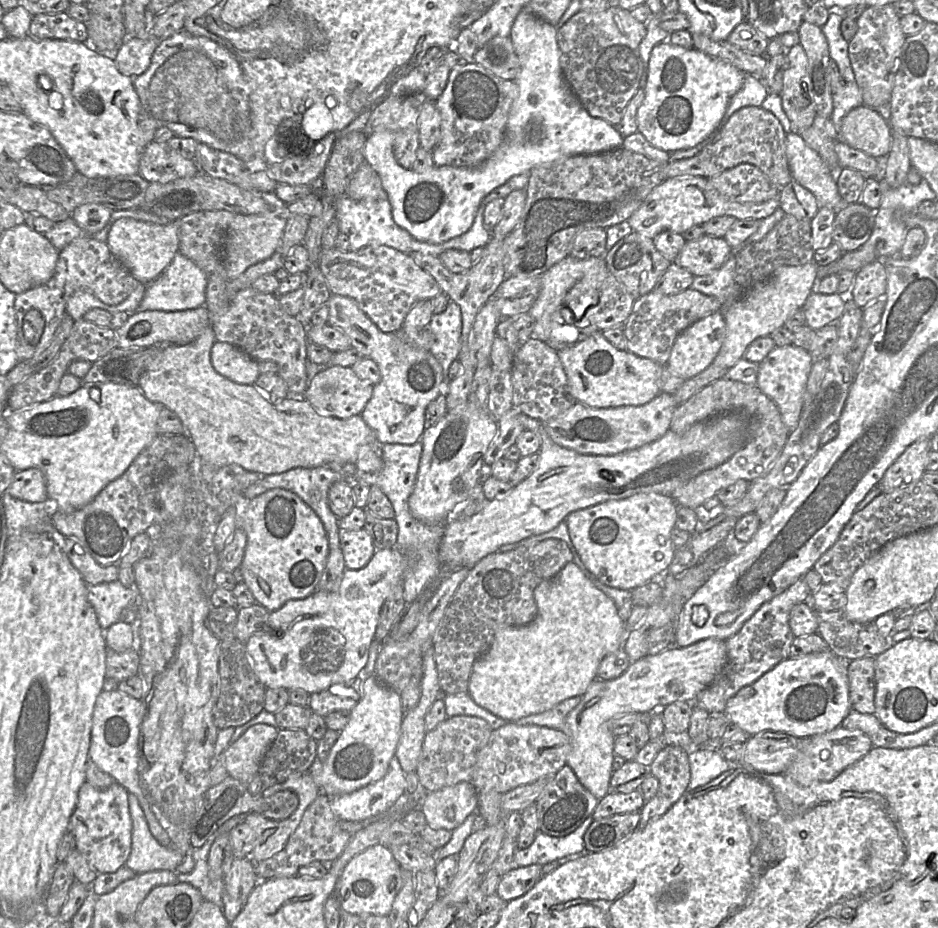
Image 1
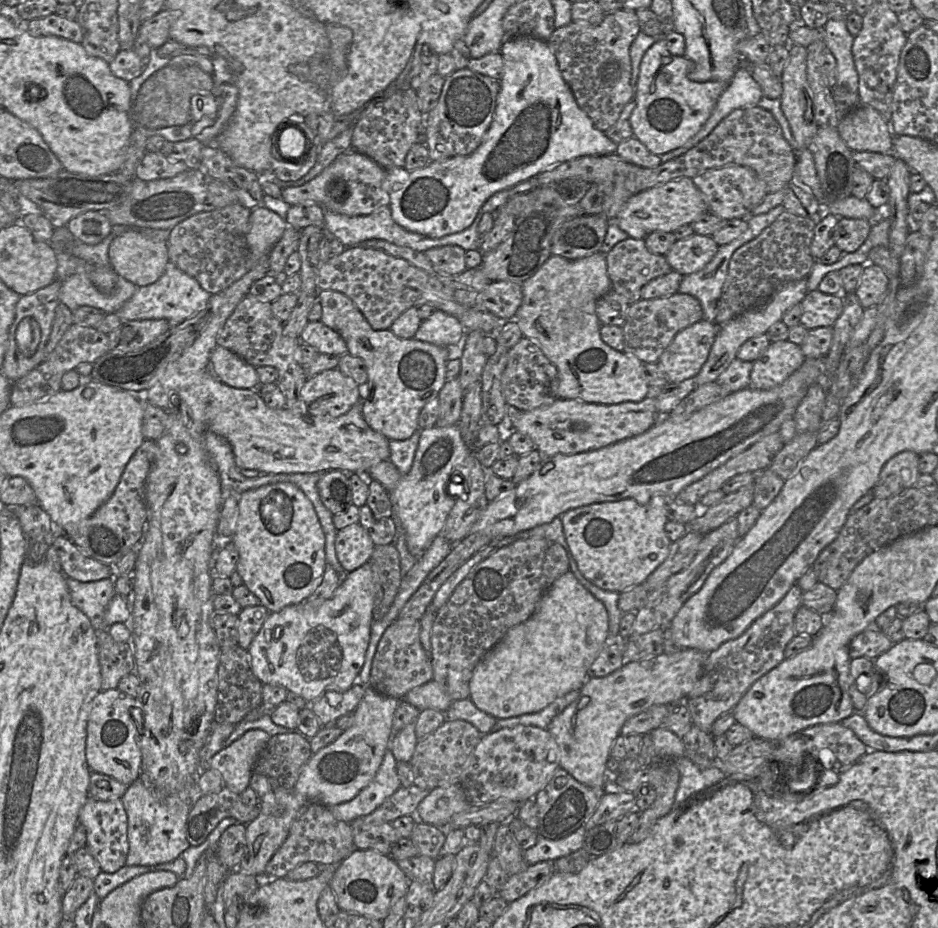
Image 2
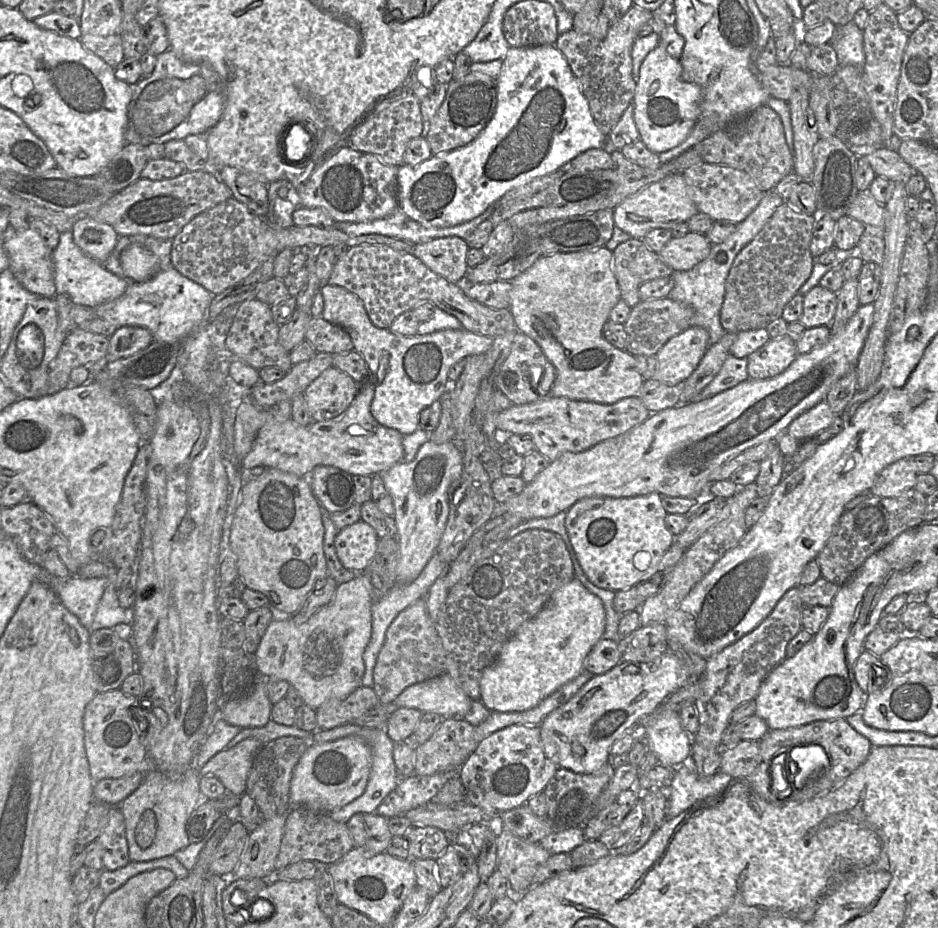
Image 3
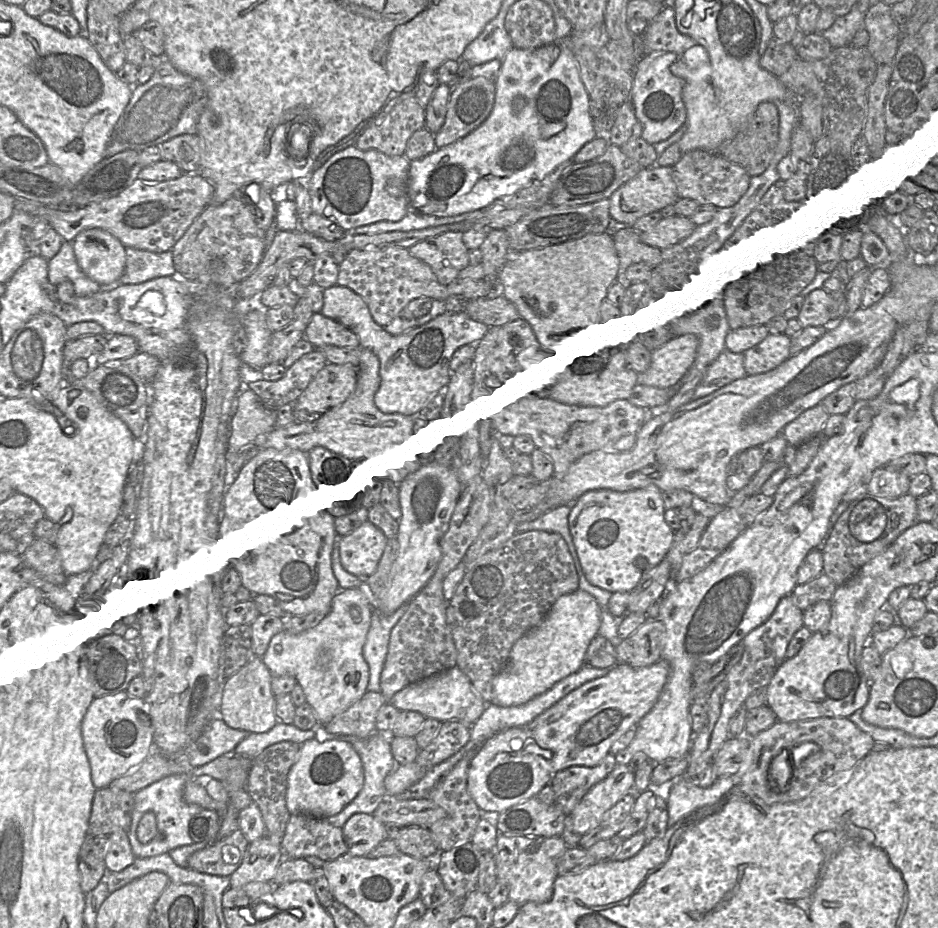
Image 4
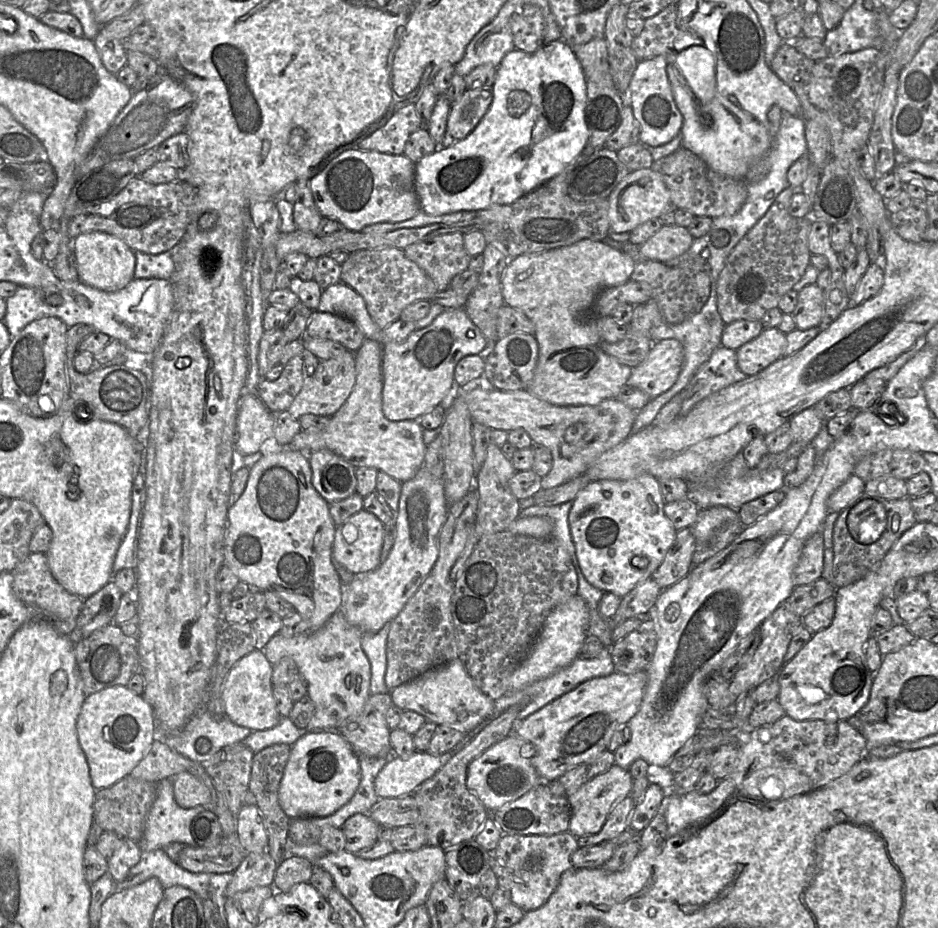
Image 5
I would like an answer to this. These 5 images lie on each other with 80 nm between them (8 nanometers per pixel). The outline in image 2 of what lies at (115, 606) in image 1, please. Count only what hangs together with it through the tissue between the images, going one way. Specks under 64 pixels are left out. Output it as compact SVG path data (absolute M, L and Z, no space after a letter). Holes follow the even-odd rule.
M67 577L72 603L91 621L95 630L107 630L105 624L106 609L116 594L115 578L82 582Z

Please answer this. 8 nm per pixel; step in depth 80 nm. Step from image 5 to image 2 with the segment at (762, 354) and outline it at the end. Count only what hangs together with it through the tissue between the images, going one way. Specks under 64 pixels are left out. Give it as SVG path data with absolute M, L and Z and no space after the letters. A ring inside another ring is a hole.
M789 340L771 342L764 354L753 361L750 387L769 390L781 385L805 359L799 345Z

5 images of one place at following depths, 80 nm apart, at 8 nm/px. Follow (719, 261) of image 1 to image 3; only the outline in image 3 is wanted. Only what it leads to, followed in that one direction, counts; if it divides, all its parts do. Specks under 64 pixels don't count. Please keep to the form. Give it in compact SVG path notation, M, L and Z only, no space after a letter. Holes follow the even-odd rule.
M689 231L681 237L672 237L658 255L672 270L687 271L709 255L711 245L704 234Z

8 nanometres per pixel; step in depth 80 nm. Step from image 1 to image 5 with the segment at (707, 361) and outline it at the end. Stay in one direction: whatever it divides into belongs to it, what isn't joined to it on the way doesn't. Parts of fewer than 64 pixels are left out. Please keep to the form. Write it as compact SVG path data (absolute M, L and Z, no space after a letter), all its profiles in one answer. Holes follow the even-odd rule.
M676 339L653 343L647 358L632 373L626 385L646 392L651 399L668 391L677 381L684 361L684 348Z

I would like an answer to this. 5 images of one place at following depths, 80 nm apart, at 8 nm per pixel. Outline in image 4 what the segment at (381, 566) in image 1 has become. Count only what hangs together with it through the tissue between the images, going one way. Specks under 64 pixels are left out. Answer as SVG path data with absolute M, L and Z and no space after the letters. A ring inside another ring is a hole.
M360 586L353 588L339 588L339 590L332 599L330 611L319 621L318 624L302 632L291 632L282 627L276 632L274 632L268 641L266 651L261 656L263 662L268 667L272 675L292 675L296 679L297 683L303 689L306 702L308 702L315 710L318 725L323 726L329 721L331 721L335 716L344 712L355 702L357 702L368 691L367 685L369 682L369 666L363 657L363 646L365 644L366 636L371 624L371 612L372 607L370 605L369 599L367 595L363 592L363 590L360 588ZM353 607L355 607L359 611L360 621L354 621L354 619L352 618L350 610Z

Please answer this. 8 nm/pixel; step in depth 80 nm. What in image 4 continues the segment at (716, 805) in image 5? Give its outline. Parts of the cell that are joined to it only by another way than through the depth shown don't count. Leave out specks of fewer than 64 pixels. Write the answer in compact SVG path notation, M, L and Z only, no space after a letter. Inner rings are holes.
M686 776L675 780L668 799L668 827L696 811L697 809L719 802L733 787L736 777L718 777L715 782L701 788L693 783L693 778Z

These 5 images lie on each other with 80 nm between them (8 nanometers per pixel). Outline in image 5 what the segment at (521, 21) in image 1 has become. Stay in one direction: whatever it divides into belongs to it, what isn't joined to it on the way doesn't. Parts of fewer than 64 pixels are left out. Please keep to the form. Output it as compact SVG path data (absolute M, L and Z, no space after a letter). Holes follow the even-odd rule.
M564 41L550 42L532 53L515 49L506 54L496 70L492 92L493 99L488 111L464 139L459 140L450 147L439 147L436 151L424 156L415 164L415 191L420 209L426 214L442 215L459 211L478 211L491 206L511 204L560 174L569 164L581 156L584 147L589 142L590 134L585 122L585 105L587 101L586 77L577 56Z

